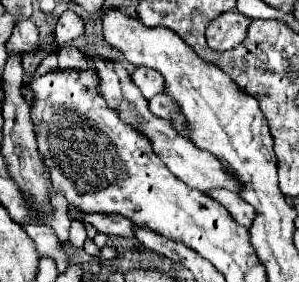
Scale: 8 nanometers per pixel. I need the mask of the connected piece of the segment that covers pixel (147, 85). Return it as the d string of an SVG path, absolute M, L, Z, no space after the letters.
M139 66L131 80L135 82L135 86L141 90L141 94L149 100L151 96L155 96L157 92L163 92L165 90L165 80L163 76L157 72L157 70L151 70L147 66Z

